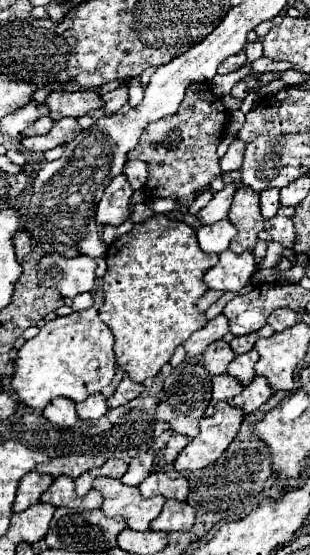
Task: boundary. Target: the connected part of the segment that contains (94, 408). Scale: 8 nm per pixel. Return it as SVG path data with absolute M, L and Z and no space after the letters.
M94 393L92 397L84 399L84 403L76 403L76 411L80 419L100 419L106 411L106 397L102 393Z

